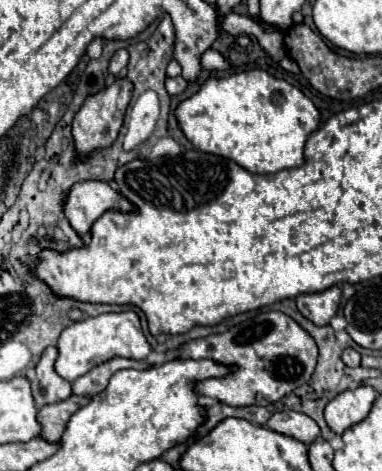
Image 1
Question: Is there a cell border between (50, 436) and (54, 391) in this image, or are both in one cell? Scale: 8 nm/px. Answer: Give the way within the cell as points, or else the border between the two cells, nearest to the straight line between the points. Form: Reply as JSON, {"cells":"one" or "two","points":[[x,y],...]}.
{"cells":"two","points":[[39,409],[42,406],[48,404],[55,404],[58,402],[62,402],[62,400],[67,400],[70,396],[72,396],[73,393]]}

